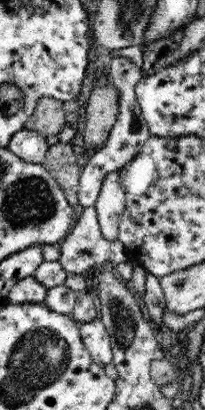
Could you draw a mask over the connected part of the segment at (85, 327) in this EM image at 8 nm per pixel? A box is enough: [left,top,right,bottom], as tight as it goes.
[75,318,112,365]

